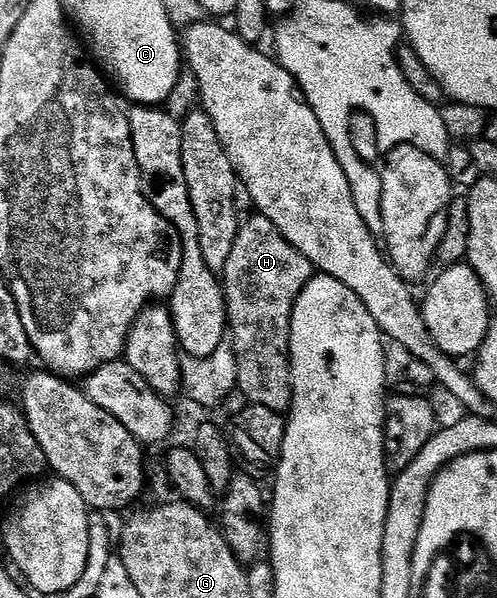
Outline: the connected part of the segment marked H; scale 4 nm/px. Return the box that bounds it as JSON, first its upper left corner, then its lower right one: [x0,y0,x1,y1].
[223,213,315,413]

